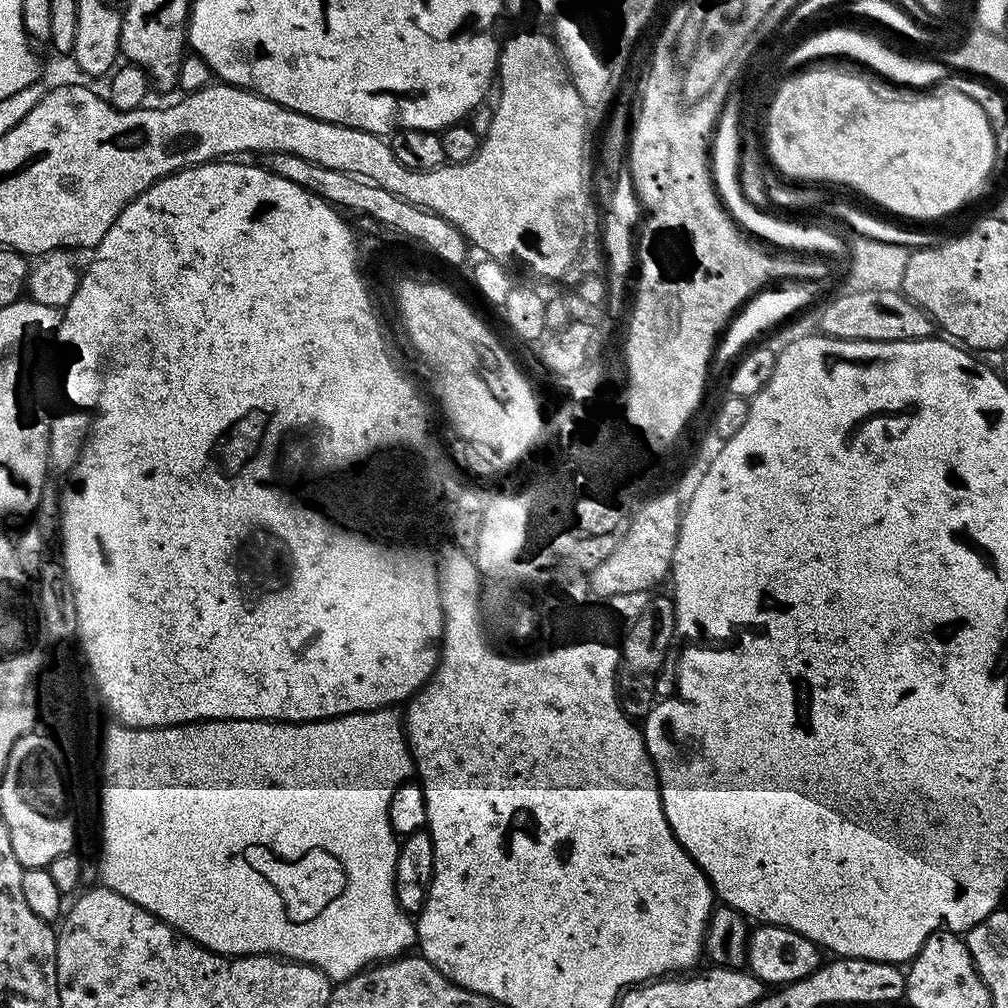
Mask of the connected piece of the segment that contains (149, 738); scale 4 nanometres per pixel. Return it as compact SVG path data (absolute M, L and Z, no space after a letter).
M395 707L379 708L373 712L355 712L345 716L336 716L333 720L310 720L307 722L277 722L274 720L201 720L195 724L179 724L176 728L127 728L125 724L113 723L113 728L102 736L102 793L99 795L98 818L104 822L104 845L98 853L99 879L103 887L122 894L122 898L130 898L142 910L154 914L171 928L175 928L184 936L189 936L195 944L201 944L219 956L274 956L286 960L294 960L297 964L308 964L324 973L329 980L339 982L349 980L357 972L363 972L366 966L375 966L386 960L397 959L409 951L408 948L417 943L416 926L413 917L405 912L400 900L396 897L396 853L398 837L390 826L390 798L394 798L394 790L405 783L413 775L414 761L401 716Z

